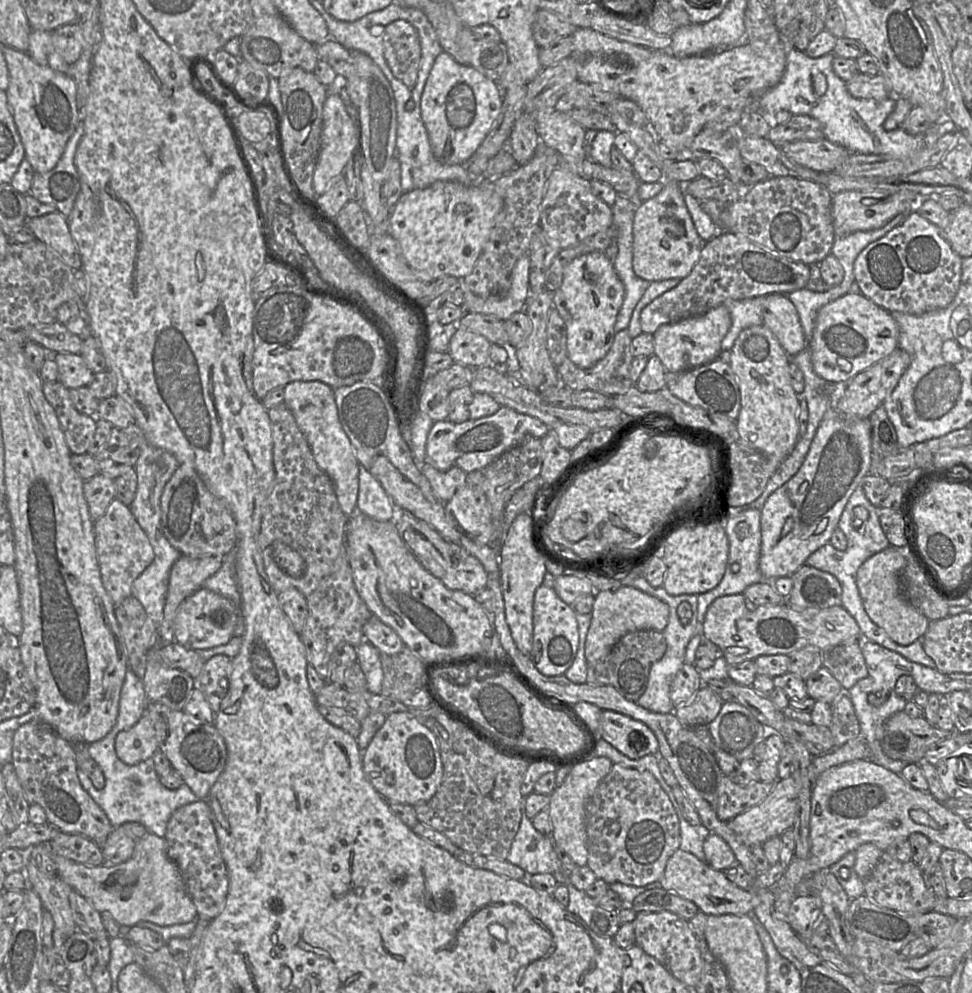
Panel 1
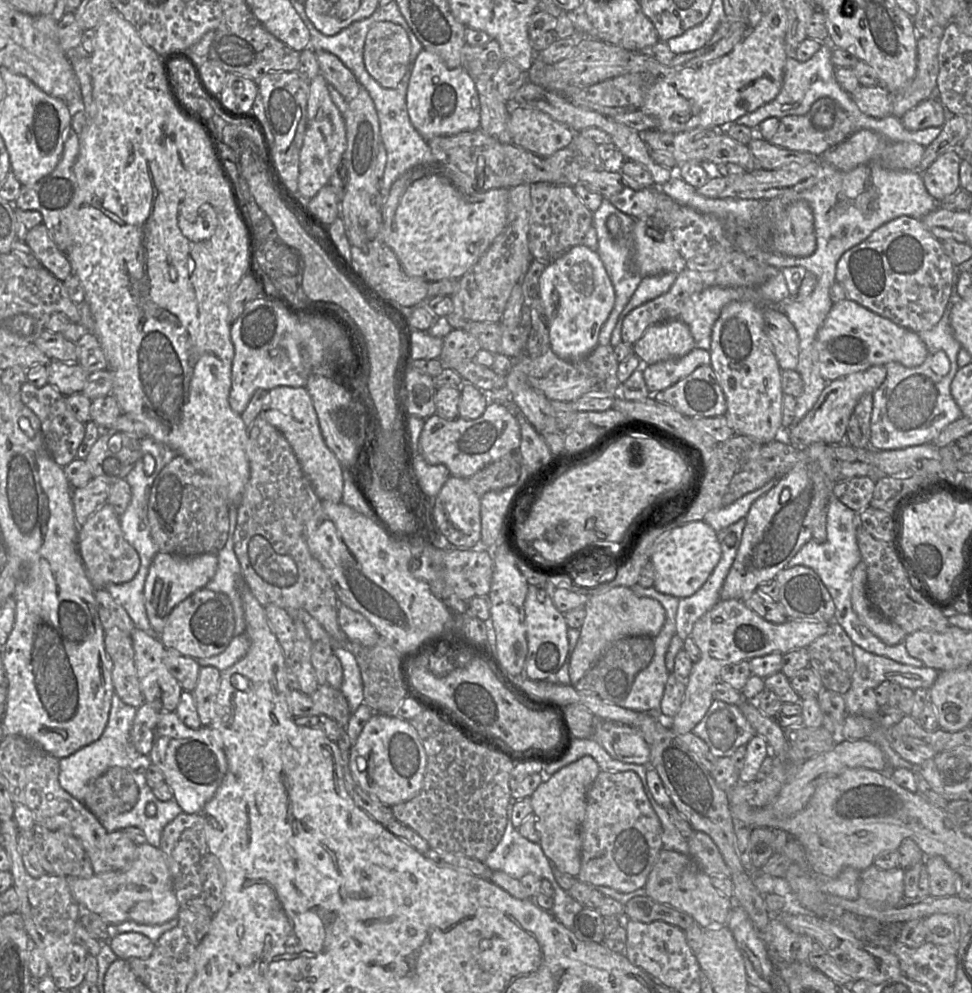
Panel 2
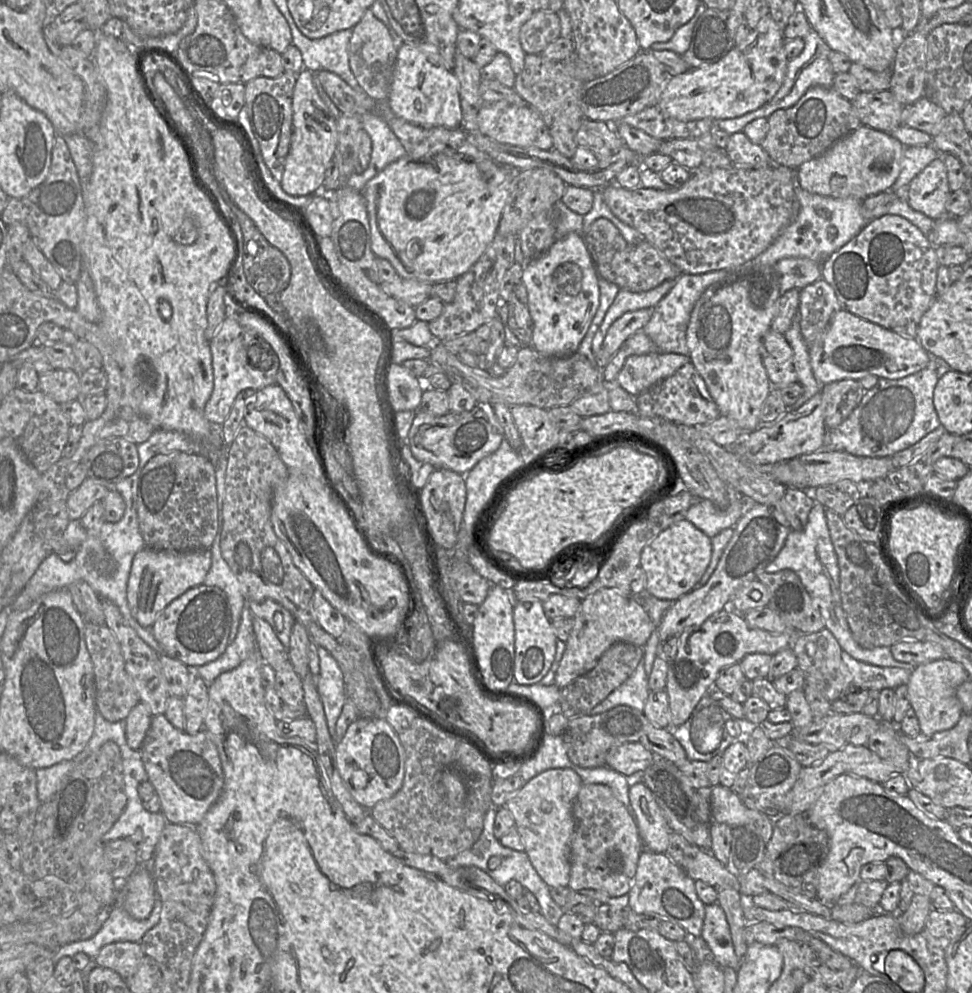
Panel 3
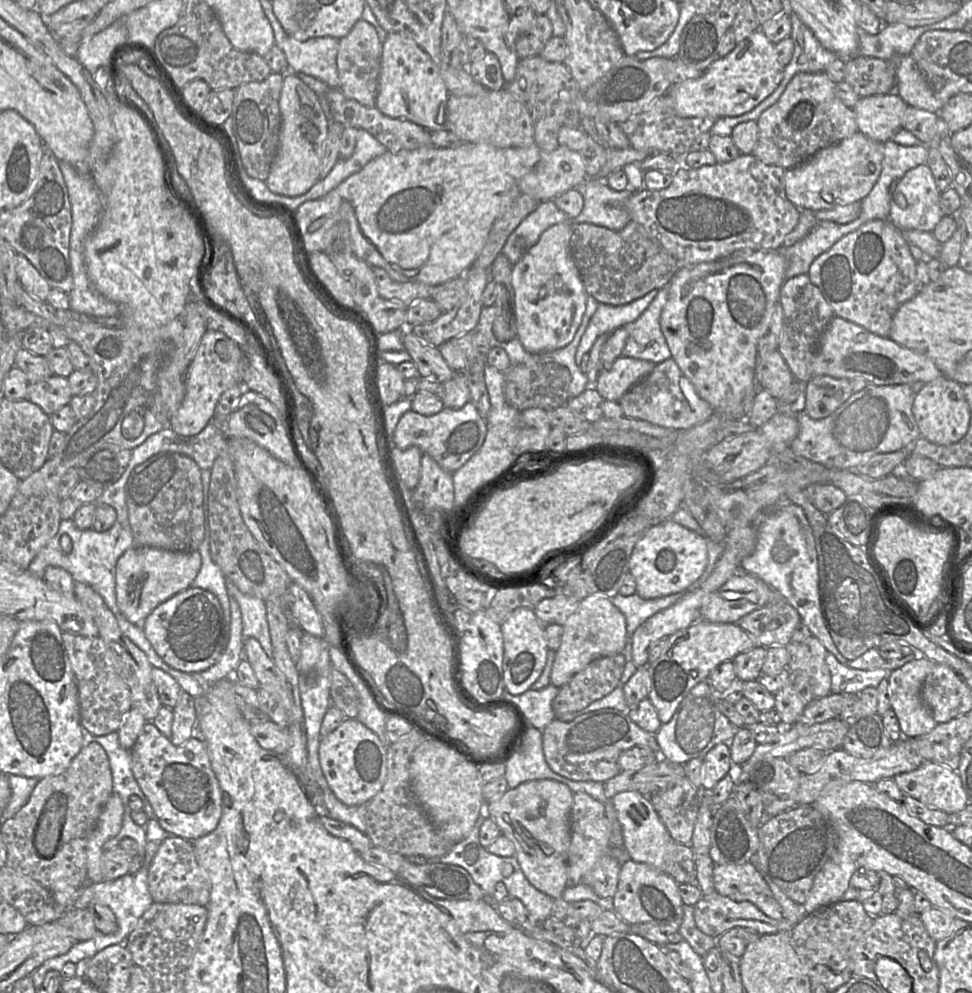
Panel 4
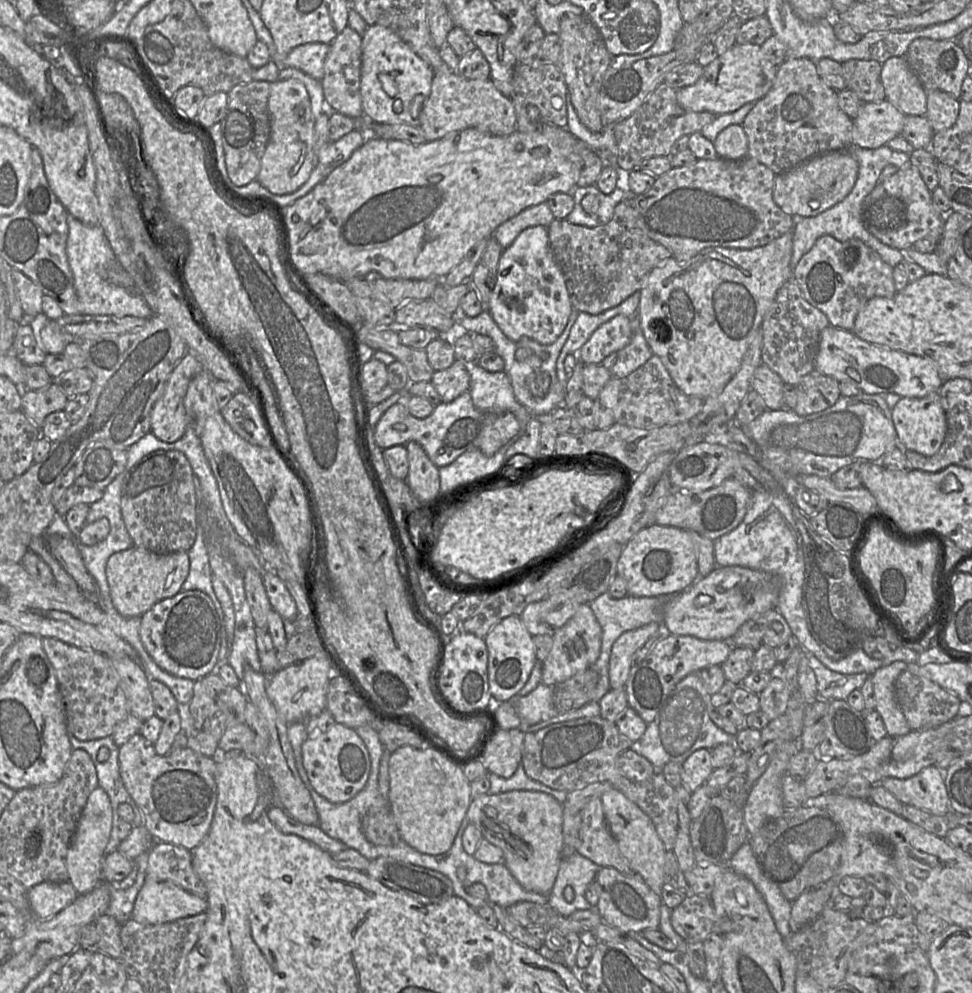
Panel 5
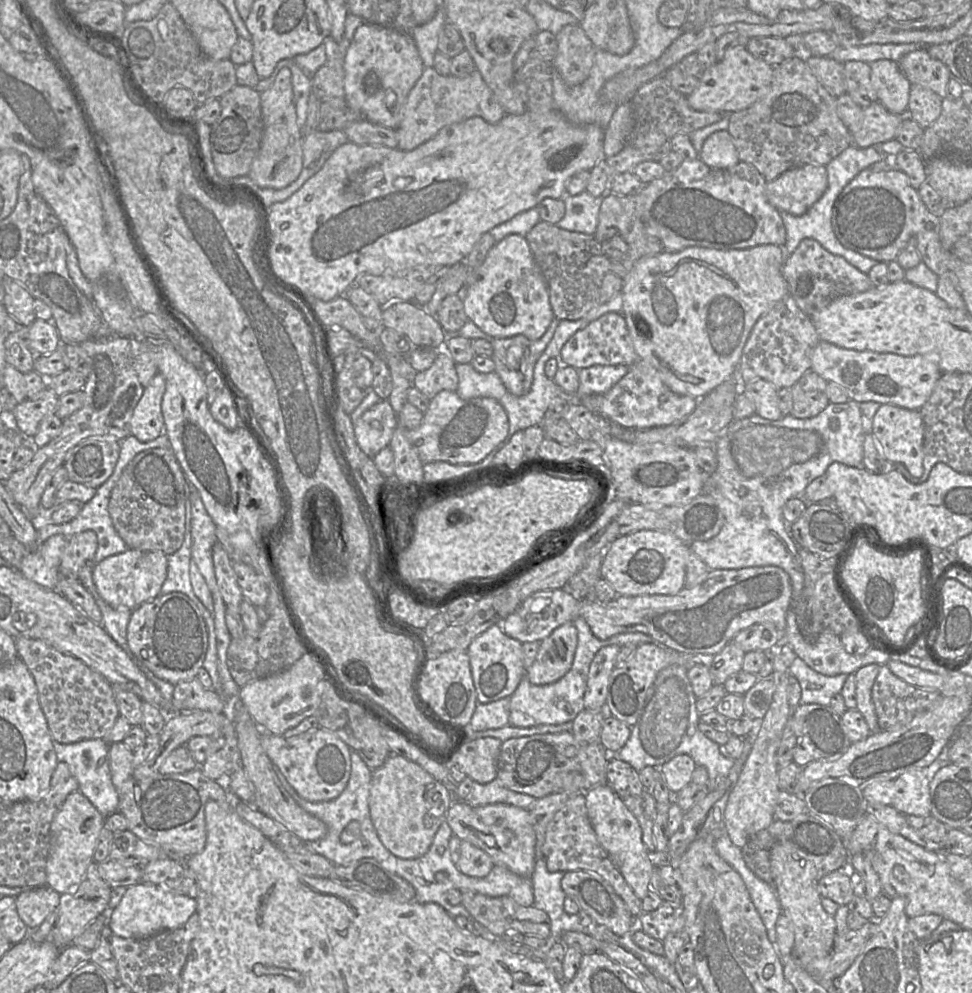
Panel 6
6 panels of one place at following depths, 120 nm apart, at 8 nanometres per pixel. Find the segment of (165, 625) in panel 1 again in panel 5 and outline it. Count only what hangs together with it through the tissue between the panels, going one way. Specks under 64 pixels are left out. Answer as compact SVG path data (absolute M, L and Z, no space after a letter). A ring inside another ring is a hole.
M132 546L114 553L105 563L103 581L114 608L123 617L140 617L157 602L178 594L189 574L187 552L158 554Z

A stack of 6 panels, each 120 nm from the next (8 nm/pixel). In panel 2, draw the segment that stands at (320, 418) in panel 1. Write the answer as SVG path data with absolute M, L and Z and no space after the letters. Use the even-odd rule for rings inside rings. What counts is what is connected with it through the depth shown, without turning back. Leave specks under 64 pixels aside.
M279 386L268 391L267 405L259 417L277 428L290 444L305 476L310 481L320 500L341 502L344 487L344 472L351 473L327 447L322 436L312 399L305 387Z

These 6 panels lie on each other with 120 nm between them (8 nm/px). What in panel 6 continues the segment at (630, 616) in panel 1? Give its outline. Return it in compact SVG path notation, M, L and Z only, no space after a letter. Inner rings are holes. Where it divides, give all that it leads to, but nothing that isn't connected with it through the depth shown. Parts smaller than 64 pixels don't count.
M573 622L556 628L540 642L537 656L527 672L529 682L546 685L561 679L572 666L577 643L577 629Z

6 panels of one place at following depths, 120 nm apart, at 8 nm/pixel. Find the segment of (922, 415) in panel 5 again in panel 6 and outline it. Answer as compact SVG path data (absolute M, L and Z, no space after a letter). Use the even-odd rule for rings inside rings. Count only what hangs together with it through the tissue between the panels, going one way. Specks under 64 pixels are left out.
M891 404L881 405L872 419L871 434L879 443L885 460L902 464L912 477L922 476L924 427L918 410L908 410Z

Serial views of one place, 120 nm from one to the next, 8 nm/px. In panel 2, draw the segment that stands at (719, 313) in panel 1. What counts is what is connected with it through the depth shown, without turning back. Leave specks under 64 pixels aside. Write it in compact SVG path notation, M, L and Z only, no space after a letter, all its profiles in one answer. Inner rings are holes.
M679 318L650 326L633 344L633 354L643 365L682 357L696 348L686 323Z

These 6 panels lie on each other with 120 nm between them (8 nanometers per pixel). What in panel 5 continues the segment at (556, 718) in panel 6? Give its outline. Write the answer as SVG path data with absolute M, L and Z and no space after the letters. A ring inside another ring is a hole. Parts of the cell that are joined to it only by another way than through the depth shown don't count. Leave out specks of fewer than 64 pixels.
M606 592L589 603L602 629L601 651L599 658L591 667L589 667L594 669L599 674L599 680L594 690L593 702L599 702L600 699L611 690L608 667L610 653L614 642L627 631L635 630L649 624L650 622L662 622L663 609L673 595L675 594L652 597L634 597L627 595L624 598L615 599L608 592ZM542 682L529 694L523 697L517 694L510 700L521 719L518 729L525 733L529 726L559 715L553 703L553 687Z

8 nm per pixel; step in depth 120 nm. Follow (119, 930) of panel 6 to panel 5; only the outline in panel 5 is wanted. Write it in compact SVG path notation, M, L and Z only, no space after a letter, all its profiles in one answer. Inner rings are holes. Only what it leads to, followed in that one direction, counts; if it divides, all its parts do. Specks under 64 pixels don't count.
M146 879L140 889L131 919L143 924L161 924L204 913L207 900L171 883Z

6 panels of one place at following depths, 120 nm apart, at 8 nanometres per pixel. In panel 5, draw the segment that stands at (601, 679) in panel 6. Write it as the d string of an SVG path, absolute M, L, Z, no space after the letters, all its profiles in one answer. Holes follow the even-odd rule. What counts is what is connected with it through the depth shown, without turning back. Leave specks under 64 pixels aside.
M650 622L635 630L623 633L613 644L610 658L608 675L611 689L624 688L624 684L633 666L633 655L652 636L663 629L662 622Z

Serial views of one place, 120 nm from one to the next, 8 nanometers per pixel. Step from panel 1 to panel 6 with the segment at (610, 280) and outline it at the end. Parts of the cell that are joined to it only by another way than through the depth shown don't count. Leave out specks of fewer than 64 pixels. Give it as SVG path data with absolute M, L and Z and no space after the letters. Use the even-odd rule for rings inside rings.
M512 234L494 244L478 269L478 279L463 295L464 311L484 333L496 338L523 335L540 339L555 319L544 277L524 236Z

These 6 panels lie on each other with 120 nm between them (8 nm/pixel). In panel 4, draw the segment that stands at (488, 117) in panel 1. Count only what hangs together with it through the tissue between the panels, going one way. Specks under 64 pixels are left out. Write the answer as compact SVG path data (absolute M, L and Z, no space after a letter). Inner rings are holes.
M387 33L383 42L375 107L391 118L418 124L430 131L444 130L449 91L430 56L415 41L400 33Z

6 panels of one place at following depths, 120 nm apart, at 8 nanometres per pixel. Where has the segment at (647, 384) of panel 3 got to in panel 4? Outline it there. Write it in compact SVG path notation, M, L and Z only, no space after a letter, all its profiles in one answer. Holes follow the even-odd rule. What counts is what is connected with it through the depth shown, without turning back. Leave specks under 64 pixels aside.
M620 356L609 370L599 374L594 387L604 400L619 401L633 385L649 375L655 366L650 361Z

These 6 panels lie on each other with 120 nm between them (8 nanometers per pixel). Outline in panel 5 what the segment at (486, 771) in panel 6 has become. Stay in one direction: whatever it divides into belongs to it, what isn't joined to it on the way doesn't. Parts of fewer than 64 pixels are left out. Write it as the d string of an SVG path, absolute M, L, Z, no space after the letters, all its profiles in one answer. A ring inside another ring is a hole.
M499 729L488 743L479 760L488 771L502 778L509 778L521 763L525 732L520 729Z

